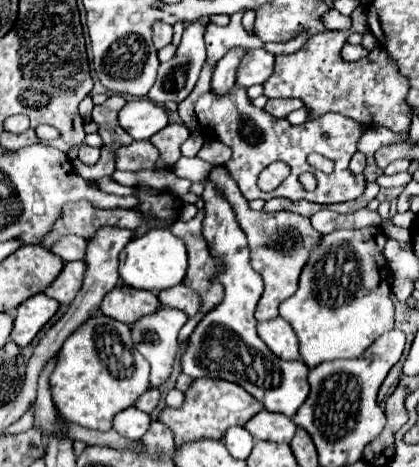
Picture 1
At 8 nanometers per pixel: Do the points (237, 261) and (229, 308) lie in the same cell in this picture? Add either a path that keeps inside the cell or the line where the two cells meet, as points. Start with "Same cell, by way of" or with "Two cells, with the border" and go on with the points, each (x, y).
Same cell, by way of (234, 299)

